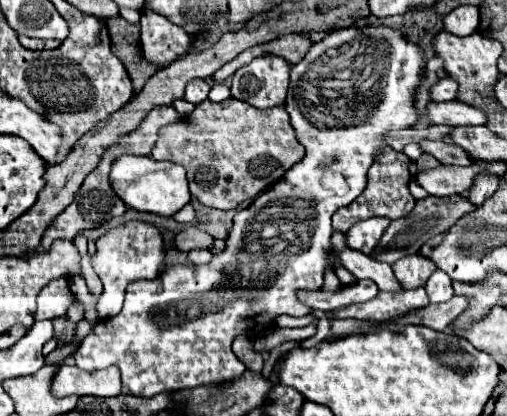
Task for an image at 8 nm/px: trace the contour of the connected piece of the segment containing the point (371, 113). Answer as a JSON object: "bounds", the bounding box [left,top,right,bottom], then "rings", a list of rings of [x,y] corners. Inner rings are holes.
{"bounds":[73,26,425,398],"rings":[[[363,26],[363,28],[339,28],[339,30],[333,30],[329,32],[321,42],[315,42],[309,52],[305,54],[305,58],[295,64],[291,68],[291,86],[289,86],[289,92],[287,92],[287,102],[285,102],[285,108],[291,116],[291,126],[297,134],[297,140],[305,146],[305,156],[303,160],[299,160],[297,164],[293,164],[285,176],[273,184],[269,190],[265,190],[263,194],[259,194],[251,206],[247,206],[245,210],[239,210],[233,218],[233,228],[225,240],[225,248],[221,252],[217,252],[213,256],[213,260],[207,264],[207,266],[193,266],[193,264],[187,264],[187,266],[181,266],[181,264],[171,264],[167,266],[165,270],[161,270],[161,274],[153,280],[135,280],[127,286],[127,292],[125,292],[125,304],[123,304],[123,310],[113,316],[113,318],[107,318],[107,320],[101,320],[93,326],[93,330],[83,338],[83,344],[79,346],[79,350],[73,354],[75,358],[75,364],[81,368],[81,370],[99,370],[99,368],[107,368],[107,366],[117,366],[121,370],[121,378],[123,378],[123,386],[127,386],[131,390],[131,394],[135,396],[141,396],[141,398],[151,398],[151,396],[157,396],[161,392],[177,392],[177,390],[183,390],[183,388],[195,388],[195,386],[203,386],[203,384],[215,384],[215,382],[227,382],[227,380],[233,380],[237,376],[241,376],[241,370],[243,370],[243,362],[233,354],[231,350],[231,344],[233,340],[251,330],[251,332],[261,332],[261,330],[267,330],[267,328],[273,328],[275,326],[275,318],[277,316],[307,316],[311,314],[313,310],[305,304],[301,304],[297,300],[297,290],[321,290],[323,288],[323,276],[325,276],[325,270],[331,268],[339,268],[341,266],[341,260],[337,258],[337,254],[333,252],[333,242],[331,242],[331,236],[333,236],[333,226],[331,226],[331,216],[343,208],[343,206],[349,206],[367,186],[367,170],[369,166],[373,164],[373,160],[379,156],[379,152],[387,146],[385,142],[385,132],[389,130],[399,130],[399,128],[411,128],[417,124],[419,120],[419,114],[415,110],[415,92],[419,88],[419,84],[423,82],[425,78],[425,52],[413,44],[401,30],[397,28],[389,28],[389,26]],[[239,254],[253,254],[255,256],[261,256],[265,258],[265,270],[257,276],[257,272],[251,272],[253,280],[261,280],[261,286],[255,286],[255,288],[225,288],[225,280],[227,280],[227,266],[231,268],[237,268],[239,272]],[[191,298],[193,298],[193,314],[187,312],[187,304],[191,306]]]}

